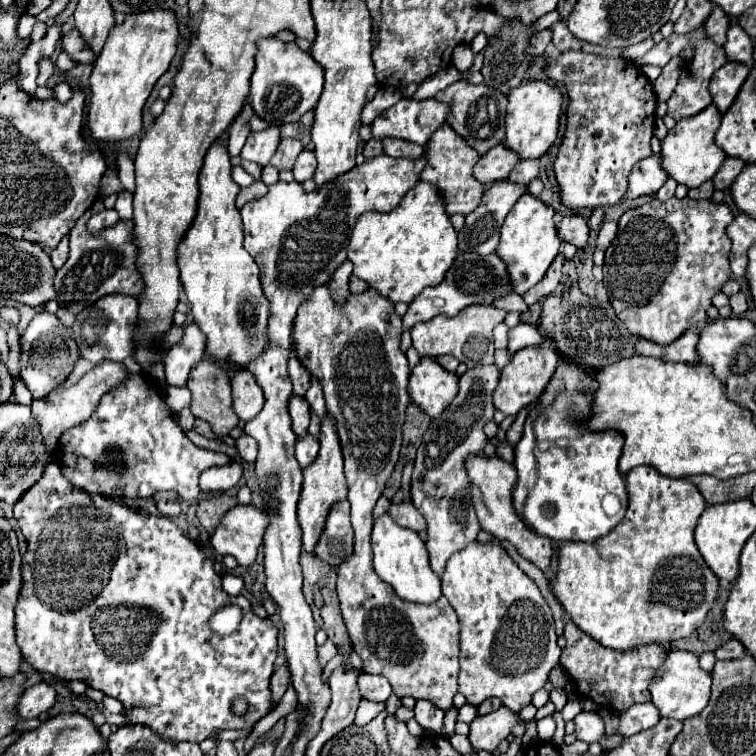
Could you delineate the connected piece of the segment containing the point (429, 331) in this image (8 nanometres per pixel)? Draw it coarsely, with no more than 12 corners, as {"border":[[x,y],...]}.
{"border":[[473,304],[411,328],[421,356],[493,364],[505,310]]}

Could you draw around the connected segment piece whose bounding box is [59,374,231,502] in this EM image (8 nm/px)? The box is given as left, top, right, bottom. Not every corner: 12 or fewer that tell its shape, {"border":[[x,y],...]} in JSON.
{"border":[[143,374],[59,438],[63,476],[125,500],[231,460],[195,446]]}

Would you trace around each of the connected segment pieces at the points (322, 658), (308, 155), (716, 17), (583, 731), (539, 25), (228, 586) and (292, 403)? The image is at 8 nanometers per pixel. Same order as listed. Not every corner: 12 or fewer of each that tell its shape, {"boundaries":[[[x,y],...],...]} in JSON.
{"boundaries":[[[331,640],[317,648],[321,668],[337,654]],[[303,150],[291,172],[297,182],[313,178],[315,154]],[[715,6],[703,28],[715,44],[725,44],[727,14]],[[595,712],[575,716],[577,740],[599,742],[605,734],[603,720]],[[557,9],[535,22],[535,32],[550,28],[562,18]],[[233,574],[223,576],[223,590],[237,596],[243,588],[243,580]],[[289,398],[293,432],[303,436],[309,426],[309,404],[305,398]]]}

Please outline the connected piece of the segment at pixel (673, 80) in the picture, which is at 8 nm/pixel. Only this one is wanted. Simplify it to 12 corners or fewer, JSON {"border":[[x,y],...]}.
{"border":[[673,58],[653,82],[659,102],[677,86],[683,60]]}

